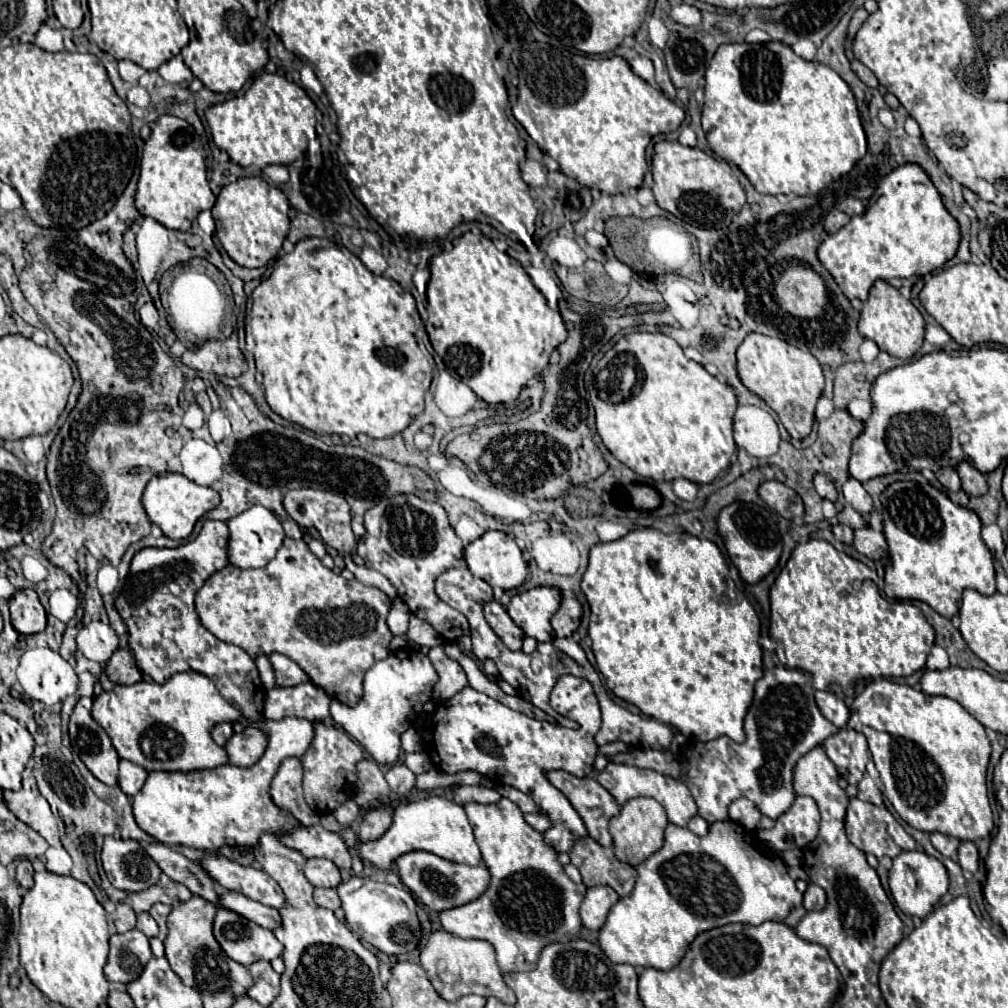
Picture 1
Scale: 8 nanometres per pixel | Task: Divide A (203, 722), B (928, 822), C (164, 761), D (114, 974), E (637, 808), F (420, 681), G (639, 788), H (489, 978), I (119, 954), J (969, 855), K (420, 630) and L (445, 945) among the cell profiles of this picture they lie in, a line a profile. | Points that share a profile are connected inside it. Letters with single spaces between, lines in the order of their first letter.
A C
B
D I
E
F
G
H L
J
K

